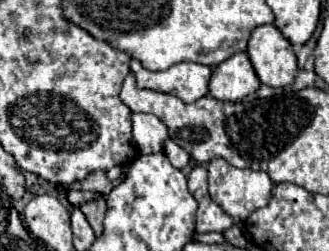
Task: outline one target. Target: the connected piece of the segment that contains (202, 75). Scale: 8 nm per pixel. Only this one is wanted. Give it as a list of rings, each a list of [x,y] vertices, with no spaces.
[[[136,59],[130,61],[130,73],[136,77],[136,85],[160,93],[178,95],[184,103],[192,103],[208,93],[208,81],[212,69],[200,63],[176,63],[166,71],[148,71]]]

